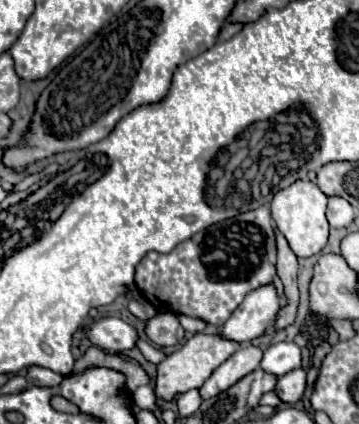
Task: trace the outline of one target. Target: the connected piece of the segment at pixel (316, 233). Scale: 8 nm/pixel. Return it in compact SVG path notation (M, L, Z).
M295 180L291 186L275 194L271 202L271 216L277 222L281 234L287 238L291 250L299 258L315 256L327 244L329 222L325 218L325 208L327 208L327 196L319 190L317 184L309 180Z

